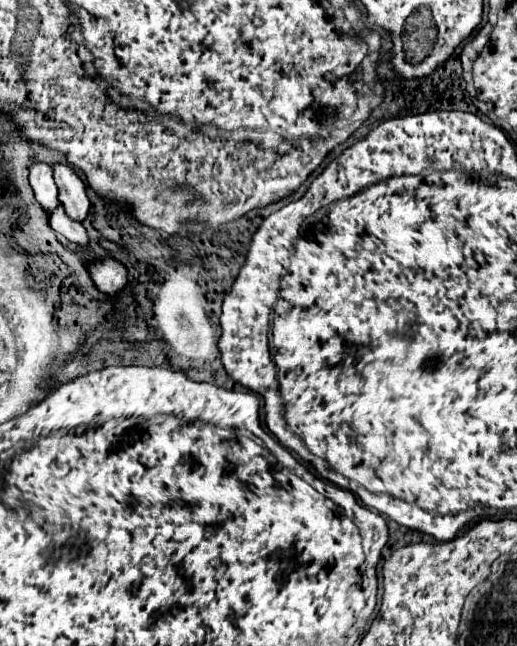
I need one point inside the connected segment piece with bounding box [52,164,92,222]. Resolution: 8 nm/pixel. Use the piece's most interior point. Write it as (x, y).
(73, 194)

